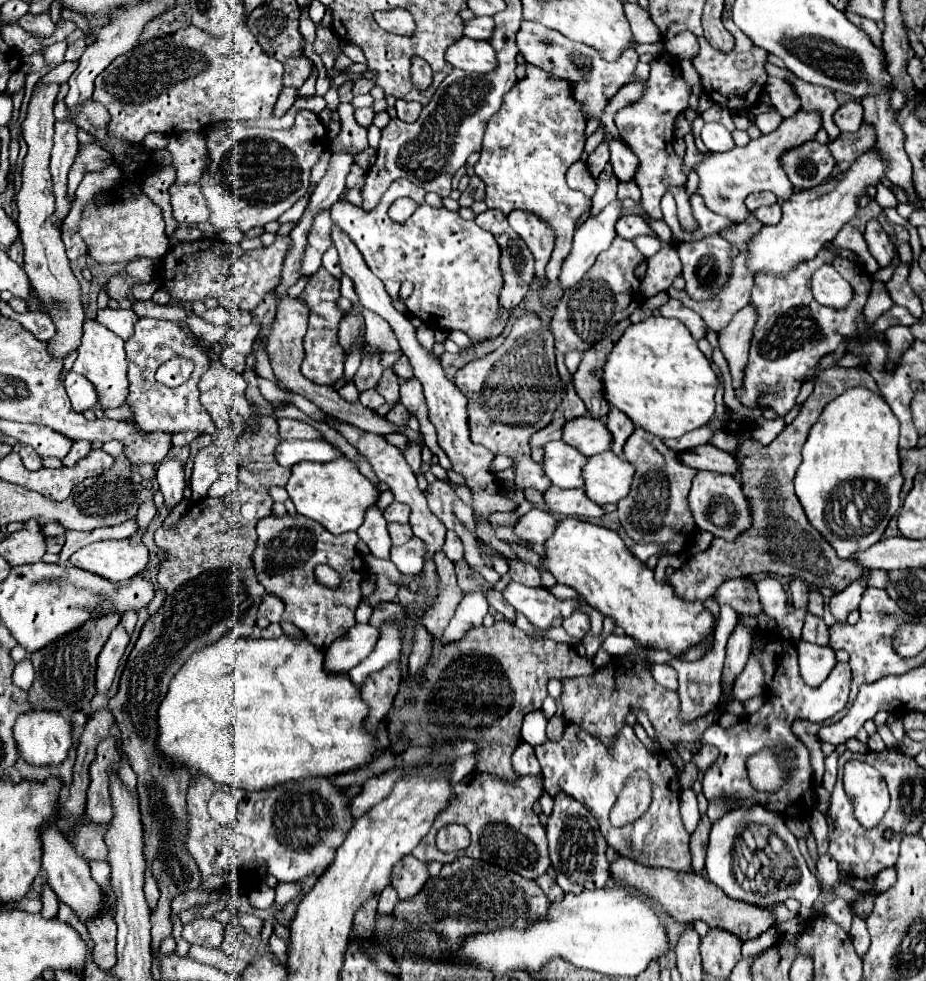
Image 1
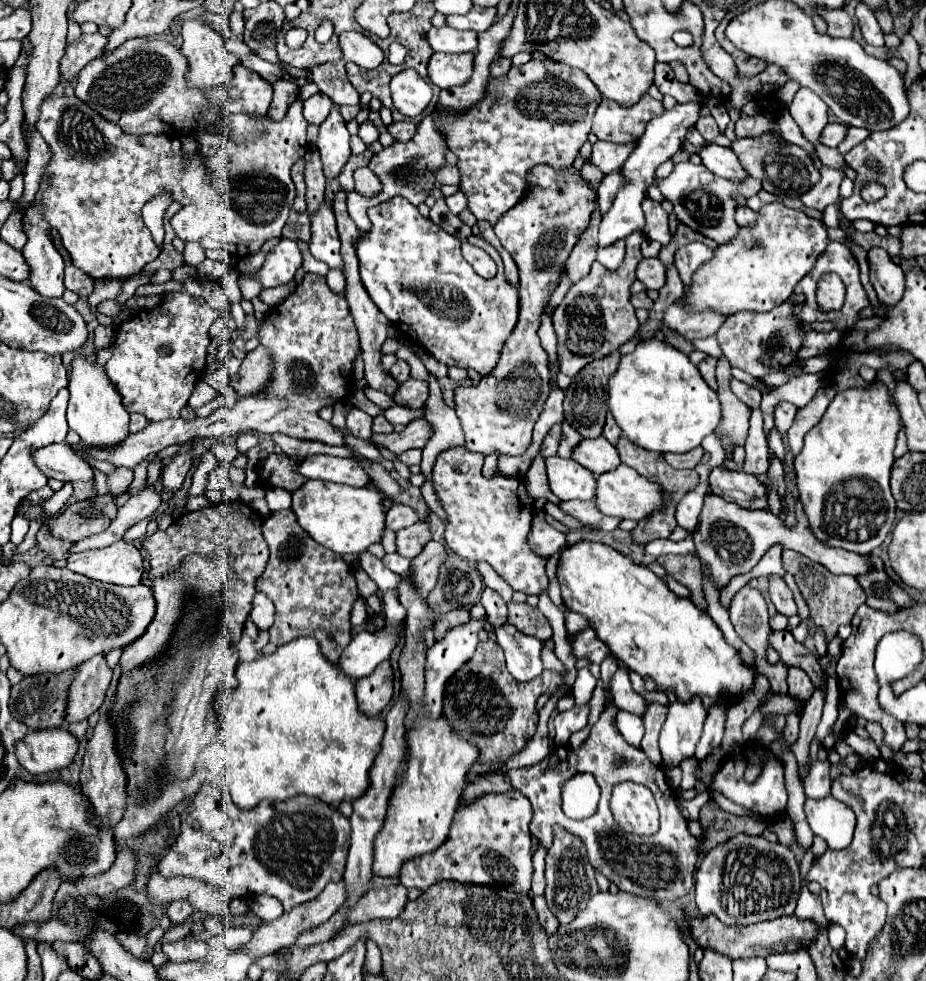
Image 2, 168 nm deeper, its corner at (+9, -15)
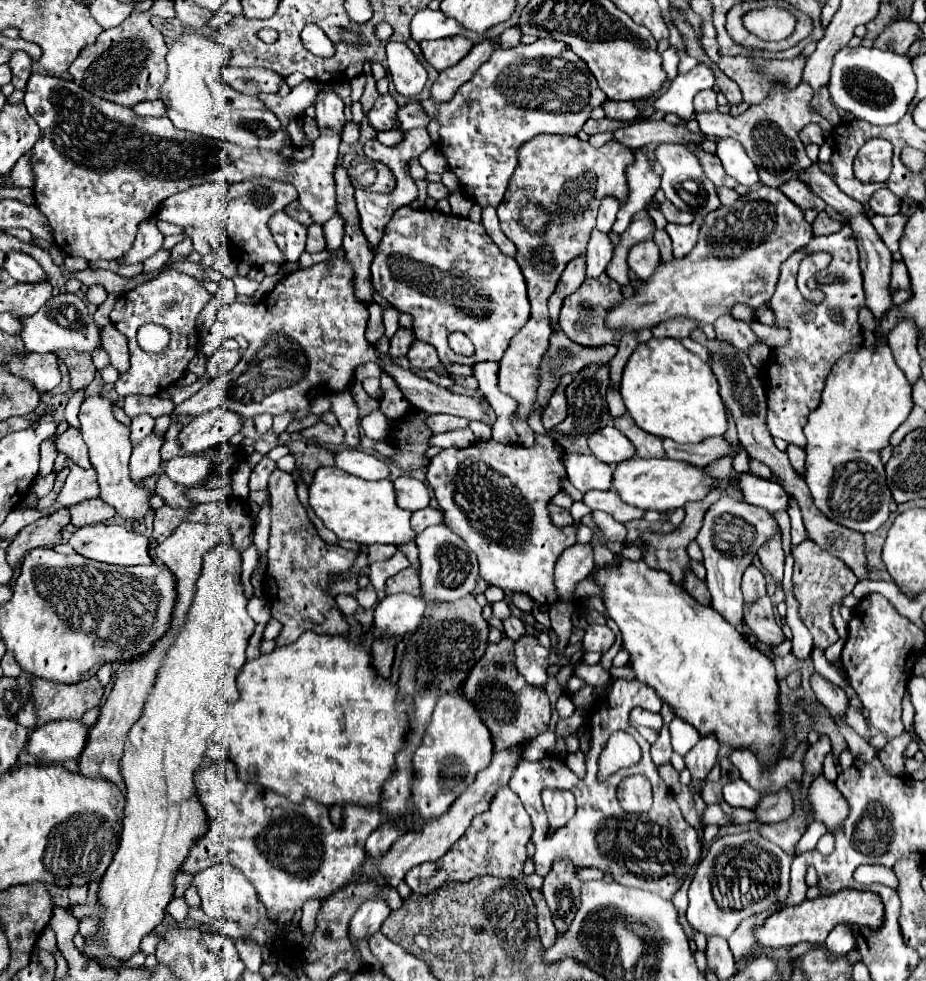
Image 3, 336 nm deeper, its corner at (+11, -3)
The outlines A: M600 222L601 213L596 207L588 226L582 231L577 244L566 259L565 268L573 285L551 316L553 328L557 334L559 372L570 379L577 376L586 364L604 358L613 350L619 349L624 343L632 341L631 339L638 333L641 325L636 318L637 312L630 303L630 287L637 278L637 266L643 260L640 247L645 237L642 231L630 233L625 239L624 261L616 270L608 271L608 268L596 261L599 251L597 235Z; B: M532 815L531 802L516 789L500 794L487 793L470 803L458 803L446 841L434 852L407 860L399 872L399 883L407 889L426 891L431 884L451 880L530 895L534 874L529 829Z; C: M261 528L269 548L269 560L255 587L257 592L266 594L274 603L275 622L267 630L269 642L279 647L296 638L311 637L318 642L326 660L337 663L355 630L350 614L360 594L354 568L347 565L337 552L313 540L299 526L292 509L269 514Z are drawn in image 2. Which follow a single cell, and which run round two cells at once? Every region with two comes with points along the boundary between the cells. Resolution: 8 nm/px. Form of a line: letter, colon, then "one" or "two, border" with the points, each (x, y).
A: two, border (595, 260), (591, 264), (589, 271), (573, 283)
B: one
C: one

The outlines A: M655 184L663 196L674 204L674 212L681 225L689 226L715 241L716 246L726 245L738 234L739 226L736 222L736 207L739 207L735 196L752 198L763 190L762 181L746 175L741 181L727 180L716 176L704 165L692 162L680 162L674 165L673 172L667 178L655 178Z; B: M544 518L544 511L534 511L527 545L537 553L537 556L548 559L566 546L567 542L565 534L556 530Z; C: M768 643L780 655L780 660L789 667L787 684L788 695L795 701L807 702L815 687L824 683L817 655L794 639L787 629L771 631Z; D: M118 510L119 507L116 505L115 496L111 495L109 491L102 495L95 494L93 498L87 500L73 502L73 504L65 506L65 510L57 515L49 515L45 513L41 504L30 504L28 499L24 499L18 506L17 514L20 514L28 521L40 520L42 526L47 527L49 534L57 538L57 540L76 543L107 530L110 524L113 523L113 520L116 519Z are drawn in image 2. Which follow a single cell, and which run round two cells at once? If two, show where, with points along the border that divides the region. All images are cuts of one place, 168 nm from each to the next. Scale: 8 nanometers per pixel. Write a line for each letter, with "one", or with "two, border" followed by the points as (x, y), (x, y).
A: one
B: one
C: two, border (789, 667), (800, 667), (815, 686)
D: one

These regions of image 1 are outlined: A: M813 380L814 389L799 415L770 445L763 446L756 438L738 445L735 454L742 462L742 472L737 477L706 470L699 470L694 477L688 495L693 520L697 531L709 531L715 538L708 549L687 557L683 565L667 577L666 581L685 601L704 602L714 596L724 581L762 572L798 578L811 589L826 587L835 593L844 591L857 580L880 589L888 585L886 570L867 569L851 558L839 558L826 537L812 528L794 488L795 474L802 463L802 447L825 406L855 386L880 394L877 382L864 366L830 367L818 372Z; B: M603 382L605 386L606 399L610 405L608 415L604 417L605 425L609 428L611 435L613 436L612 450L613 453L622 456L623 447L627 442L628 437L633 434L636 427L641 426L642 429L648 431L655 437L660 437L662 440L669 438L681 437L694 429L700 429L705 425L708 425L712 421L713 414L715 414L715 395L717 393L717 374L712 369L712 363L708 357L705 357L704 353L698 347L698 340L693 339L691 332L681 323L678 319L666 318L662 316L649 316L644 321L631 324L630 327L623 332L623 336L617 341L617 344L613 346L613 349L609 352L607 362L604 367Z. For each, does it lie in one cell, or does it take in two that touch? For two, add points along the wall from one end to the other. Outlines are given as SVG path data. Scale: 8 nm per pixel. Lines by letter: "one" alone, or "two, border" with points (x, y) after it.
A: two, border (737, 477), (751, 506), (752, 524), (732, 541), (715, 538)
B: two, border (611, 407), (615, 406), (618, 408), (636, 426)

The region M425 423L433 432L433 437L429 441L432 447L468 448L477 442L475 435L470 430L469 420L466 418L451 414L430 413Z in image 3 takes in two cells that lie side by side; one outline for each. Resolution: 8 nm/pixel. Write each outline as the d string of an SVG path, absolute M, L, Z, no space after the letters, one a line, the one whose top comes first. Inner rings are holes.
M432 414L428 415L425 421L433 434L451 432L451 430L464 429L469 427L469 420L451 414Z
M470 427L458 430L451 430L451 432L433 434L429 443L432 447L439 446L441 449L445 448L468 448L476 441Z

